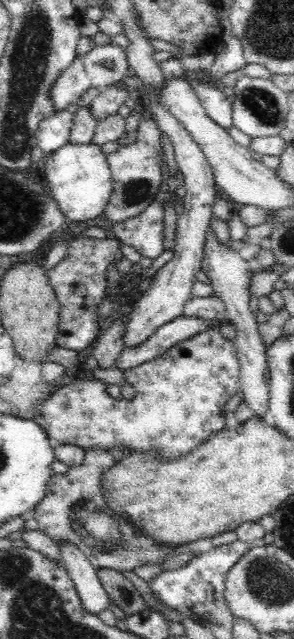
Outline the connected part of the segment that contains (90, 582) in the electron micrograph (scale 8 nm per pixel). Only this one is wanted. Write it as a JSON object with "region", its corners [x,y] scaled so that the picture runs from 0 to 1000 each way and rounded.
{"region":[[[218,845],[194,850],[194,856],[201,856],[204,879],[218,883],[255,912],[282,951],[316,961],[333,961],[364,951],[374,934],[293,867],[265,854]]]}

